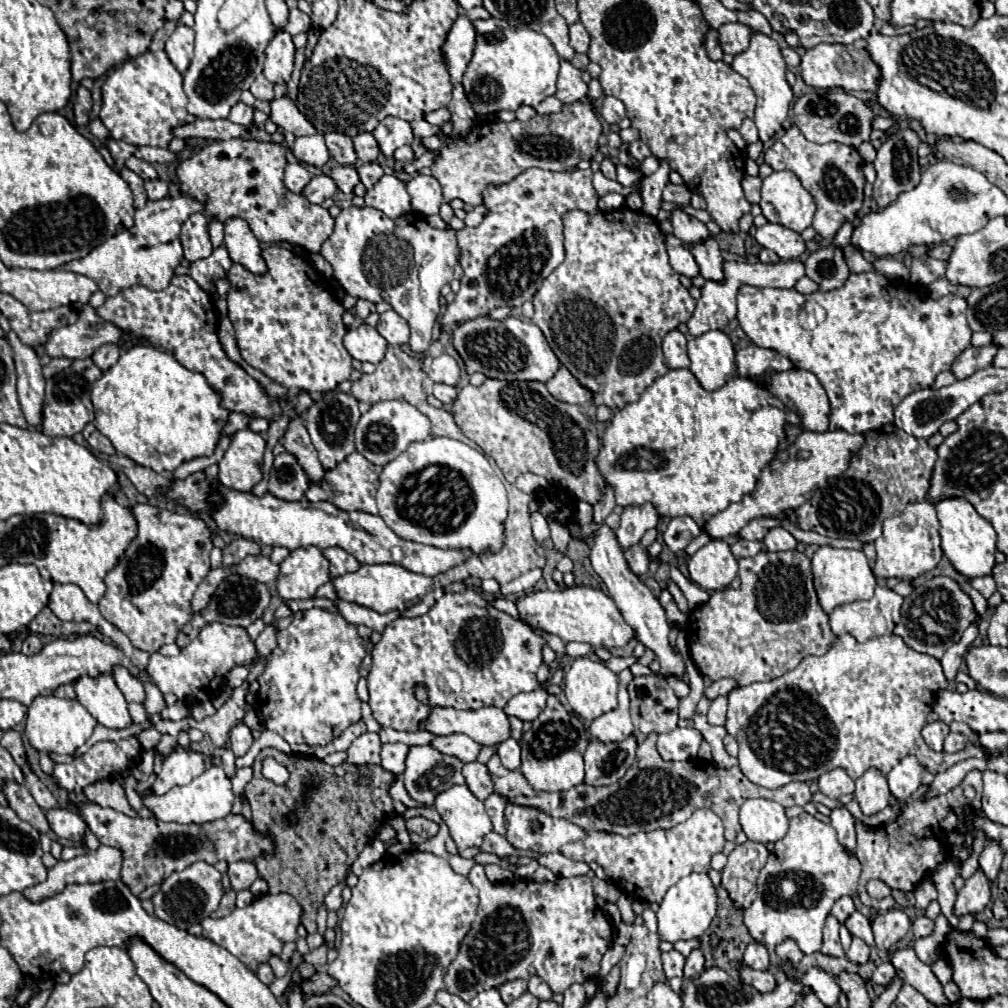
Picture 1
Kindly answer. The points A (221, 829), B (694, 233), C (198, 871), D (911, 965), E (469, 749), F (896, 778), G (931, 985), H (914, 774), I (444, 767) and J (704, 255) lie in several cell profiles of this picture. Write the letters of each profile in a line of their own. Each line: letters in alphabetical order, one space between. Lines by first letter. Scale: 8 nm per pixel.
A
B
C
D G
E
F H
I
J

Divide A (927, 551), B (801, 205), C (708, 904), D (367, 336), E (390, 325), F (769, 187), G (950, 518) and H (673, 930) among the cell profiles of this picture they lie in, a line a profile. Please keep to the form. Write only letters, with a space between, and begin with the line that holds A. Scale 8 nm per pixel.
A
B F
C H
D
E
G

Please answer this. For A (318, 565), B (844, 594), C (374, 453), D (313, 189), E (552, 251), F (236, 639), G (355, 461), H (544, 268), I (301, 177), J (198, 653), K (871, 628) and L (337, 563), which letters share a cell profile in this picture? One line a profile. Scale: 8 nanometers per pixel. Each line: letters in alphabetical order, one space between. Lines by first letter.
A
B
C
D
E H
F J
G
I
K
L

